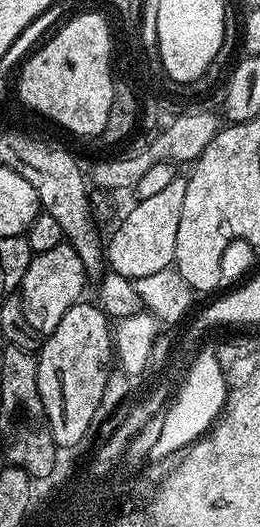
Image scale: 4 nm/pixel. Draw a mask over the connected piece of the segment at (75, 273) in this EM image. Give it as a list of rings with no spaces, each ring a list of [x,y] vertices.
[[[63,241],[56,245],[56,249],[48,249],[48,253],[35,255],[28,265],[28,273],[24,273],[20,288],[24,317],[28,317],[28,325],[32,325],[32,329],[36,329],[43,336],[50,335],[56,325],[60,325],[64,313],[68,313],[68,309],[72,309],[72,305],[83,298],[86,282],[86,267],[70,243]]]

